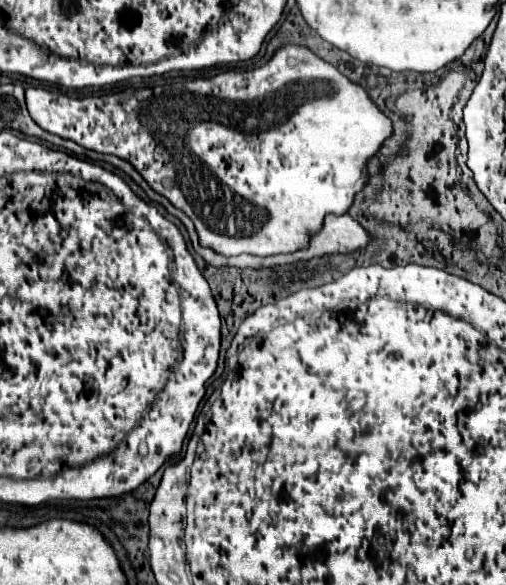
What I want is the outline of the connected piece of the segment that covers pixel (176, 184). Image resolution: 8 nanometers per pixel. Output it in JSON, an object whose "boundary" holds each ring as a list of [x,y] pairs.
{"boundary":[[[285,45],[281,47],[269,63],[265,63],[259,69],[253,71],[227,71],[219,73],[211,79],[195,79],[187,83],[173,83],[171,87],[153,87],[153,89],[125,89],[115,95],[86,96],[72,98],[63,93],[31,87],[25,91],[27,109],[33,117],[33,121],[63,139],[71,139],[79,143],[85,149],[97,151],[97,153],[111,153],[121,159],[127,159],[135,165],[135,169],[147,179],[147,183],[167,197],[175,207],[183,209],[191,221],[195,223],[195,229],[199,233],[199,243],[203,247],[211,247],[221,255],[275,255],[275,253],[293,253],[299,247],[307,247],[309,235],[317,233],[323,225],[323,217],[327,213],[347,213],[347,209],[353,203],[353,197],[367,181],[367,159],[373,157],[381,141],[385,141],[391,135],[391,121],[375,107],[375,103],[369,99],[365,89],[361,85],[351,83],[345,75],[341,75],[331,63],[325,63],[317,55],[313,55],[307,47],[299,45]]]}

